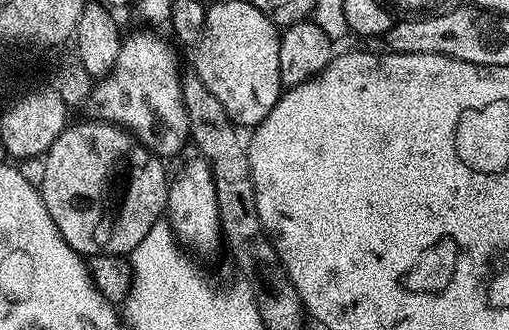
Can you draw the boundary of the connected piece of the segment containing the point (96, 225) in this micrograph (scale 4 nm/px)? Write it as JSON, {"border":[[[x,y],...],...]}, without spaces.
{"border":[[[72,122],[64,127],[57,141],[53,141],[47,154],[42,156],[45,163],[45,181],[41,188],[43,204],[49,209],[49,217],[53,217],[53,225],[57,225],[61,237],[80,255],[127,257],[145,241],[145,233],[164,218],[169,174],[163,168],[164,160],[151,148],[144,147],[127,128],[118,123],[94,122]]]}

